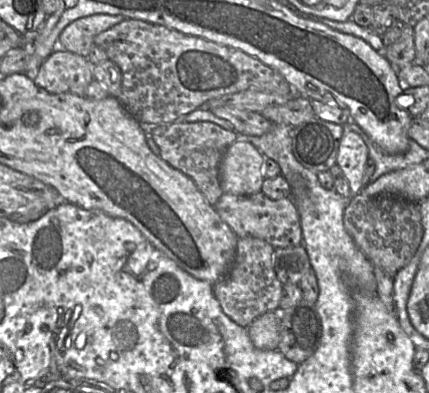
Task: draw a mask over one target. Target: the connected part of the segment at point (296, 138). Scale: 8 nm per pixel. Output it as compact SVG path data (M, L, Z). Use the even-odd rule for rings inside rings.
M319 118L291 130L291 149L296 160L309 170L328 171L336 164L344 126Z

